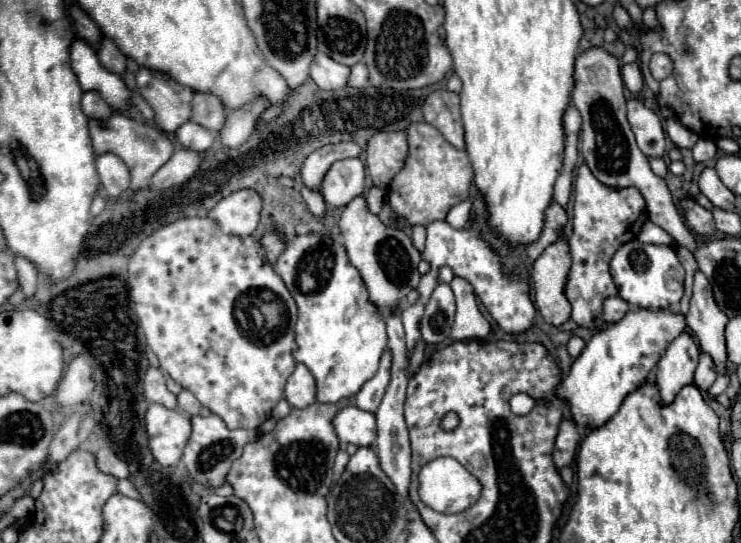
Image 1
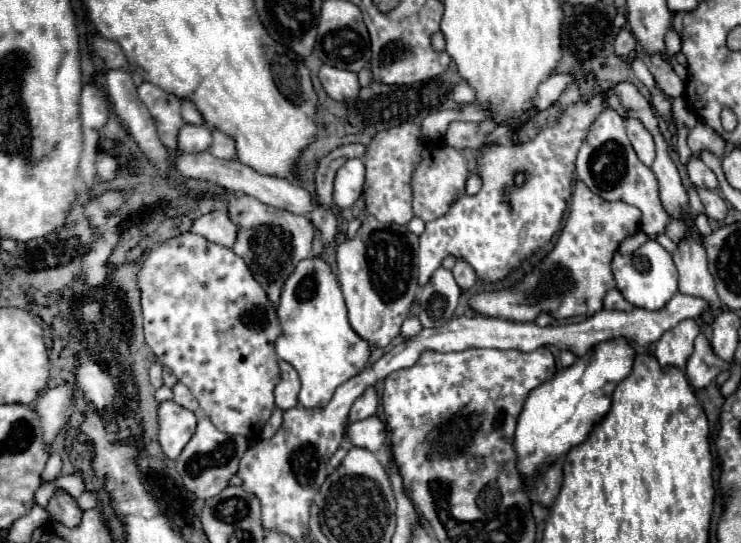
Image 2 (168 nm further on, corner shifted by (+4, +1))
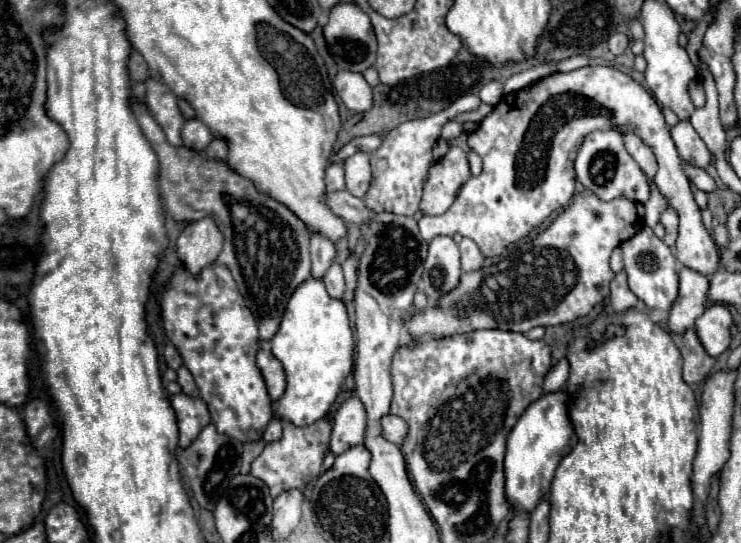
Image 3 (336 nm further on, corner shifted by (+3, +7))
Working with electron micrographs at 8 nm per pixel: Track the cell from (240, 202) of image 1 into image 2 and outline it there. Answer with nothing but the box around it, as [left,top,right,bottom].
[191,210,237,248]

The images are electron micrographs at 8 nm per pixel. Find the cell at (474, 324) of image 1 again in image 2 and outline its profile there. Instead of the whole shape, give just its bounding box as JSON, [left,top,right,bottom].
[453,260,475,292]

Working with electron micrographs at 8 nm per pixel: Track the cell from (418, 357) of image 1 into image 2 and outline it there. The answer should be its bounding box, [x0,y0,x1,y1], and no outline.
[401,316,423,342]

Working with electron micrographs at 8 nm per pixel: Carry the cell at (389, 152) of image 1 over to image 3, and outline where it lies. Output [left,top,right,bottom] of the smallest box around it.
[364,94,482,216]

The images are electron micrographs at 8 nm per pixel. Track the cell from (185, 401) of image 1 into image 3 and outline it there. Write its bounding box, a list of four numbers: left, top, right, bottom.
[178,366,200,398]

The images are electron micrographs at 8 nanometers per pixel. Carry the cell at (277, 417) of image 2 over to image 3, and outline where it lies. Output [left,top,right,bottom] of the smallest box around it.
[262,418,282,444]

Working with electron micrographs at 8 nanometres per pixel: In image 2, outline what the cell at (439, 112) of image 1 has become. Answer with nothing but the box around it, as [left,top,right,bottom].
[445,122,493,150]

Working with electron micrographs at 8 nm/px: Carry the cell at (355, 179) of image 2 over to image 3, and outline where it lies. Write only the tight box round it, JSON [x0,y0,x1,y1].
[344,152,372,198]

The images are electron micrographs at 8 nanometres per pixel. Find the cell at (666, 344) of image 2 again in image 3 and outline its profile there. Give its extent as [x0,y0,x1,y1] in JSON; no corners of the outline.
[668,266,708,336]

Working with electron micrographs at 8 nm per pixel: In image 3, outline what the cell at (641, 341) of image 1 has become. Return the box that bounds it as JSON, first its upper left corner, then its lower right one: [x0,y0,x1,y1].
[504,390,578,516]

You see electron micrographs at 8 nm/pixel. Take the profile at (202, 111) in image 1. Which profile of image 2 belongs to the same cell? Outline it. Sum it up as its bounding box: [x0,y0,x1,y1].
[181,100,205,124]

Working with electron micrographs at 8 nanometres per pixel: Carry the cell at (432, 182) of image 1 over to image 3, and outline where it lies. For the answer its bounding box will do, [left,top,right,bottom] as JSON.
[420,146,470,214]

